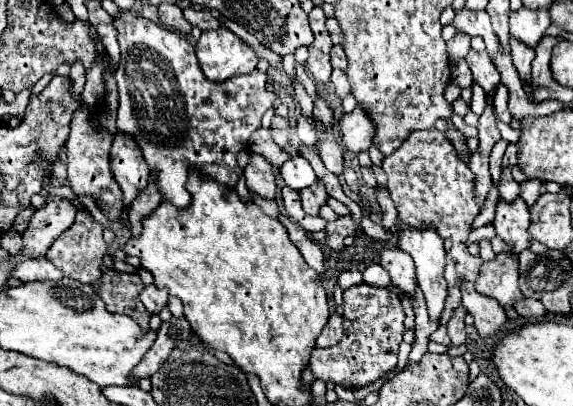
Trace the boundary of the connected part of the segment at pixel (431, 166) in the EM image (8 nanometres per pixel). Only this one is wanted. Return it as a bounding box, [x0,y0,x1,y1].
[381,127,483,325]

